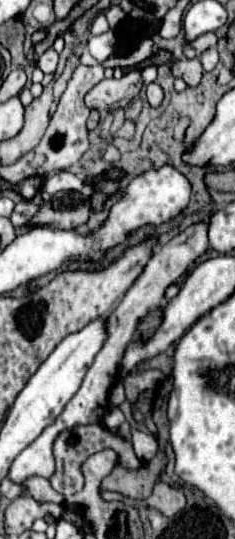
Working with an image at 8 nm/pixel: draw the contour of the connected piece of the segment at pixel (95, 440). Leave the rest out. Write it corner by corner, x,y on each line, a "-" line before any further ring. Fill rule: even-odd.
85,425
85,427
75,427
71,431
63,431
63,435
59,435
59,439
55,441
55,447
53,447
53,453
55,453
55,463
57,463
57,469
53,473
53,477
49,479
51,481
51,487
63,495
73,495
77,491
81,491
81,465
83,461
97,453
97,451
103,451
103,449
113,449
117,455
119,455
119,465
125,467
125,469
139,469
141,467
141,461
137,459
135,451
133,451
133,443
125,437
119,437
119,435
113,435
107,427
103,425

